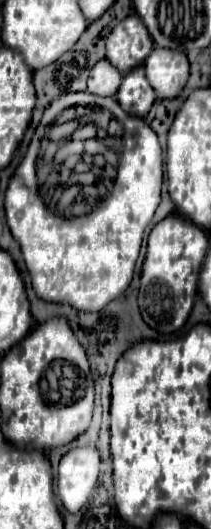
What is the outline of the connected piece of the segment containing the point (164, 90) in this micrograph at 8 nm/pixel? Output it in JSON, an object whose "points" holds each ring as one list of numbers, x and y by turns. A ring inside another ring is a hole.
{"points":[[153,49,145,61,147,79,159,99,175,99,189,77,189,61,179,51]]}

